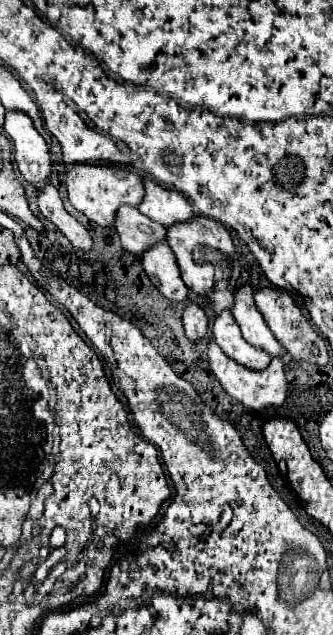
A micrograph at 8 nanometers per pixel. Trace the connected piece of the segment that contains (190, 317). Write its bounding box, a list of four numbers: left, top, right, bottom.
[182,303,208,341]

